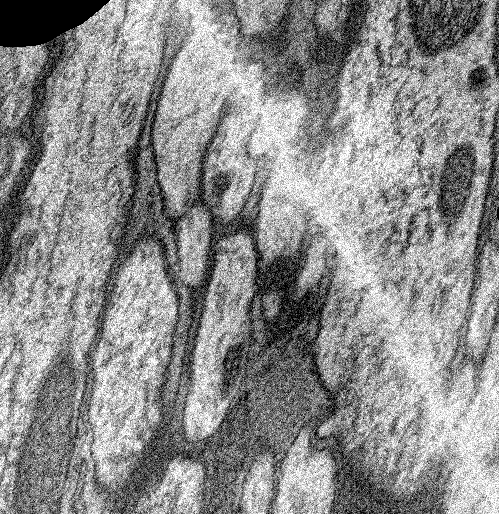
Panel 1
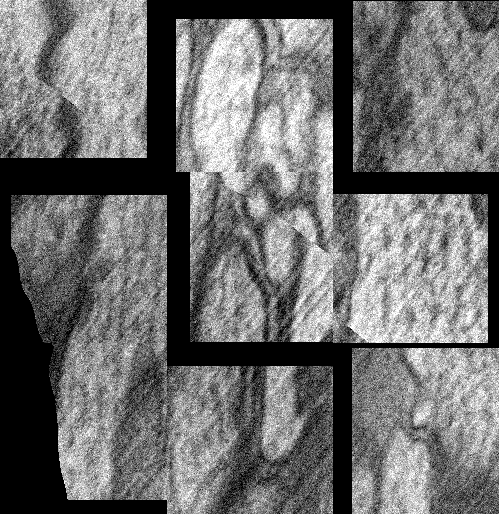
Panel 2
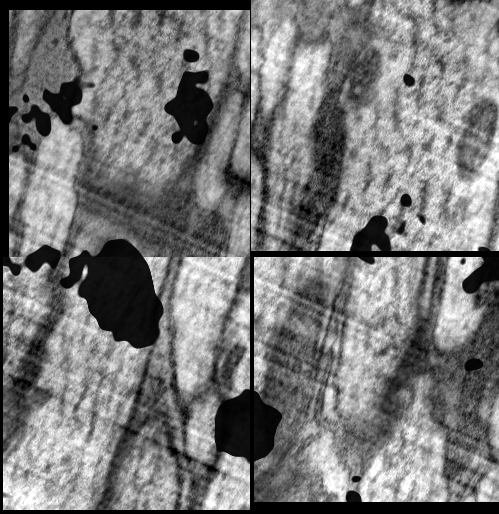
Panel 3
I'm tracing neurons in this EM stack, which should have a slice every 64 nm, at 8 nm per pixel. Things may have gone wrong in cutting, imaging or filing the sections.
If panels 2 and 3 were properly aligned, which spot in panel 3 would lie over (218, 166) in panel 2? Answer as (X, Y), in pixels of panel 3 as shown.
(190, 340)

